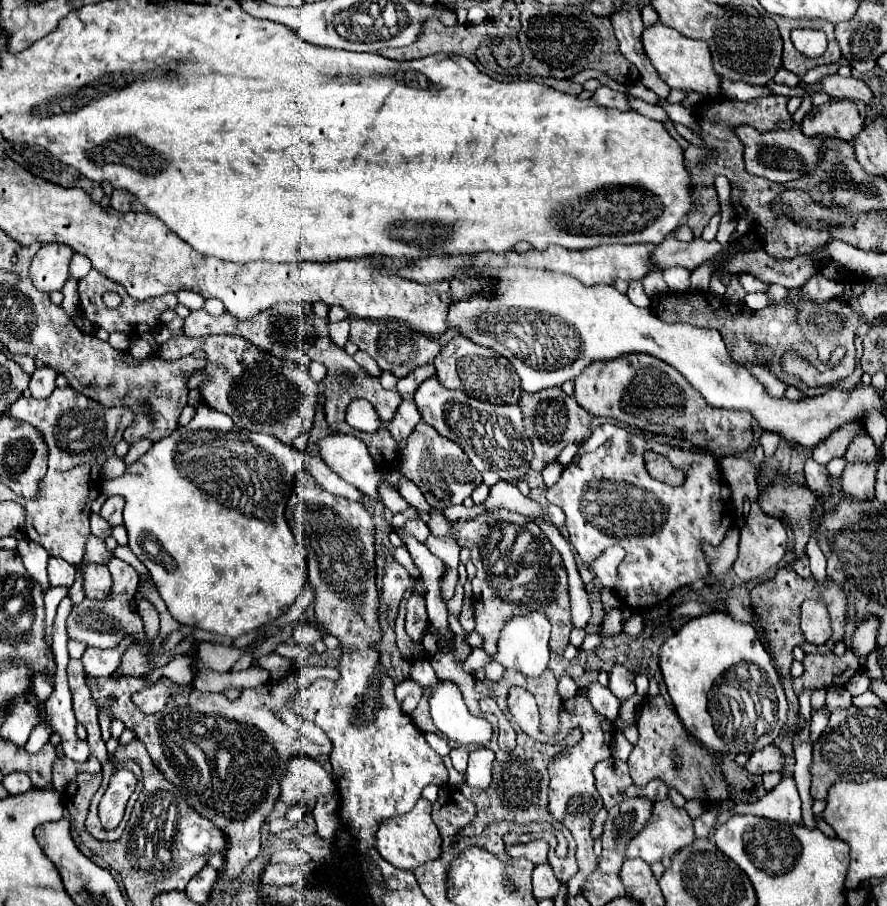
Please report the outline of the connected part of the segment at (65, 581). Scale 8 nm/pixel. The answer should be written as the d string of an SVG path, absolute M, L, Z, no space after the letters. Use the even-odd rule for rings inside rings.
M60 557L48 559L48 581L50 581L50 585L54 585L54 587L62 585L62 587L70 589L74 585L74 579L76 579L76 567L74 565L70 565L68 561L64 561Z

